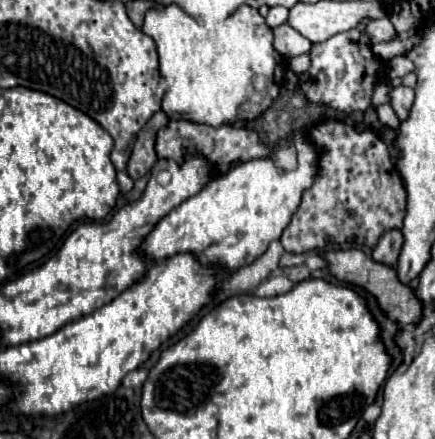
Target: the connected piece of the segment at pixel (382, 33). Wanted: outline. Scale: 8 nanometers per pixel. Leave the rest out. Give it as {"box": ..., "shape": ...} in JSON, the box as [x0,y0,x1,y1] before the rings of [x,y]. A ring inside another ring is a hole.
{"box":[363,18,397,42],"shape":[[[389,18],[367,22],[367,26],[365,26],[363,32],[371,38],[371,42],[389,42],[389,40],[393,40],[397,36],[393,24],[389,22]]]}

